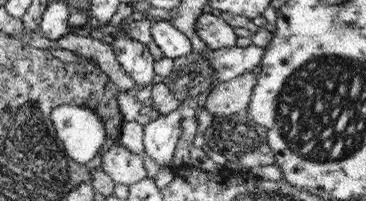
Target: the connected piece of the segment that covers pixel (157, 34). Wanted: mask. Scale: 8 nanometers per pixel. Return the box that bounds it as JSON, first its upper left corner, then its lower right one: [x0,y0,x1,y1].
[150,19,192,59]

